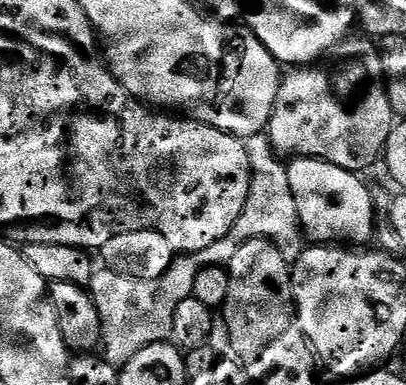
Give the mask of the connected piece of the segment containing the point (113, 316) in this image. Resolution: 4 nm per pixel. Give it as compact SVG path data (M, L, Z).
M269 133L253 134L245 139L245 143L252 171L250 191L240 220L236 220L224 240L216 240L216 244L212 244L212 248L204 248L204 252L175 257L168 272L156 280L136 280L109 268L95 269L88 289L90 299L96 304L96 312L100 312L103 343L115 342L118 346L137 348L167 341L172 335L176 308L180 308L180 303L193 295L196 276L200 276L200 272L209 266L229 267L232 256L236 256L236 248L248 244L248 240L269 238L287 264L293 264L301 256L304 235L298 222L292 188L288 188L288 172L283 159L275 154Z

